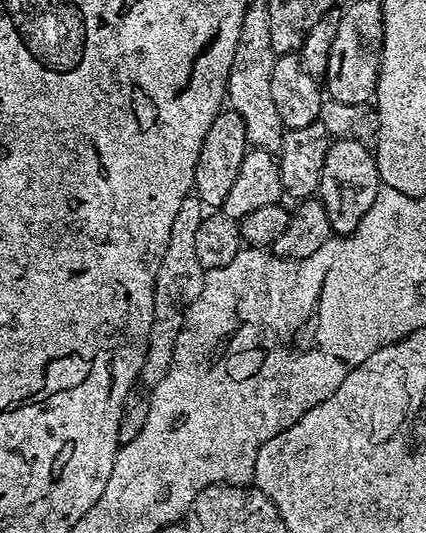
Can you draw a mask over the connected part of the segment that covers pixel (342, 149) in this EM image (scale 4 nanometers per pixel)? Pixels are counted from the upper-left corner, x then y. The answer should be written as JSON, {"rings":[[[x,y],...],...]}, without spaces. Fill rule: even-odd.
{"rings":[[[340,138],[331,141],[328,156],[324,156],[324,172],[320,176],[317,197],[324,204],[324,212],[328,212],[330,228],[335,235],[356,232],[360,220],[364,220],[364,212],[372,208],[372,200],[376,200],[379,189],[378,159],[375,151],[356,139]]]}

